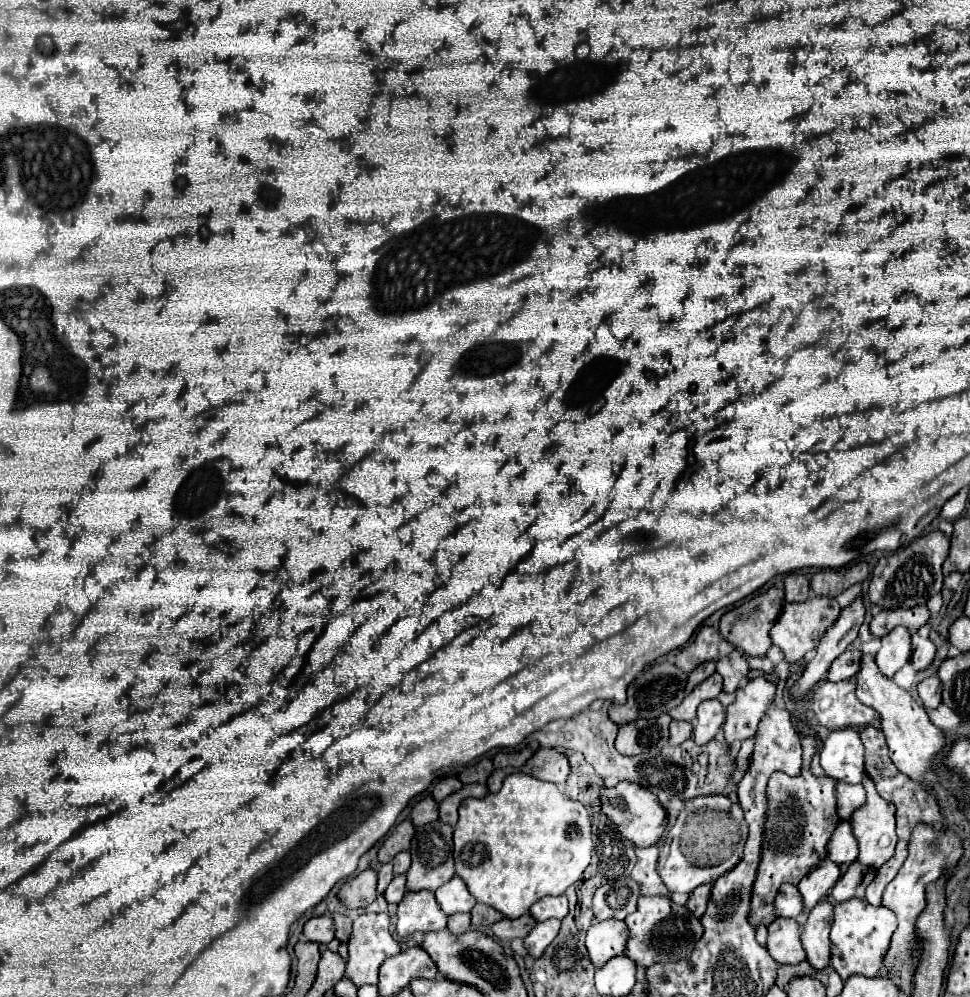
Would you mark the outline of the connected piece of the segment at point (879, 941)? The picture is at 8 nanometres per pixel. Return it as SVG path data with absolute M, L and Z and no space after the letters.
M850 898L834 904L834 924L830 932L830 964L840 974L842 980L848 980L852 974L878 976L882 968L882 956L890 944L890 936L896 928L896 916L884 906L866 904L866 900Z

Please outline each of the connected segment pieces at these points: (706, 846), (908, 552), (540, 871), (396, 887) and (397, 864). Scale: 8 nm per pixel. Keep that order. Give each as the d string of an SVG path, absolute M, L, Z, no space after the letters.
M708 794L696 796L684 804L674 826L670 828L658 856L658 874L670 892L690 894L700 884L712 884L722 874L730 872L740 860L748 840L748 824L744 810L730 796Z
M932 530L930 534L920 536L912 544L902 546L892 556L880 558L872 572L868 600L874 606L888 610L914 608L926 604L930 596L942 590L942 564L948 558L948 550L950 550L950 538L944 536L940 530Z
M512 774L504 780L500 792L486 798L466 798L460 804L460 818L454 826L456 874L466 882L470 894L506 918L518 918L544 896L560 896L568 886L580 880L590 864L592 840L590 818L580 802L566 798L556 784L542 782L528 774Z
M394 876L392 878L392 882L390 882L390 886L386 888L386 892L384 892L384 898L388 900L388 902L400 902L402 900L402 896L404 896L404 892L406 892L406 878L404 876Z
M398 852L398 856L394 856L392 860L392 866L394 866L394 874L406 874L410 868L410 854Z

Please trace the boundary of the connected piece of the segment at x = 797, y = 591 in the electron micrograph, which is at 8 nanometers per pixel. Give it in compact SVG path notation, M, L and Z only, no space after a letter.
M788 574L784 580L786 602L806 602L810 594L810 582L804 574Z

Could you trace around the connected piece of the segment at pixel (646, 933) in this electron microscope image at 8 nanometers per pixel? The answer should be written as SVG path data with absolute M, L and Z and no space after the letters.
M642 896L638 900L636 912L626 916L624 922L630 932L626 942L626 956L642 968L648 968L654 962L690 958L690 948L694 948L694 940L702 936L700 920L696 916L690 916L690 910L686 906L678 906L670 898L662 896Z

